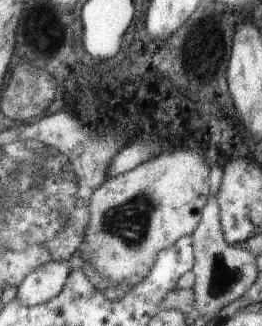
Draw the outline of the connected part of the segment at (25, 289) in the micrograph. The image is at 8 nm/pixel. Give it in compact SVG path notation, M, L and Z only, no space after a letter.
M55 260L43 264L18 284L16 298L27 306L37 306L53 300L63 290L70 270L68 260Z

